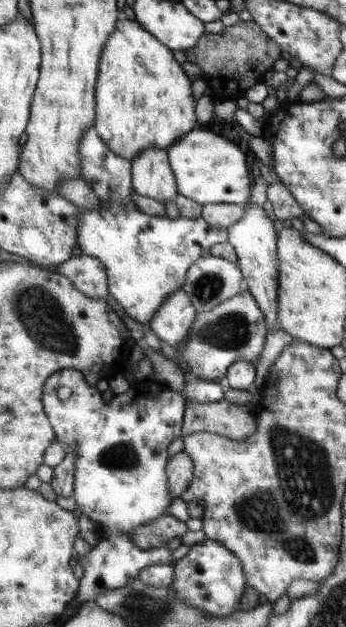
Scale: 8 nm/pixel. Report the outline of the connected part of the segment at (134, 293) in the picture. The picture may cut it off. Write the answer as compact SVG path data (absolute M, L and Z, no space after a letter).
M91 125L83 132L83 139L79 140L79 178L95 193L101 206L91 210L80 209L78 227L78 247L83 254L101 261L106 273L108 292L111 297L123 308L125 314L131 320L143 325L147 325L151 317L156 313L159 306L163 305L163 300L167 296L175 293L185 283L186 273L189 271L194 261L201 257L203 249L209 249L212 245L226 241L226 230L203 221L203 218L168 218L155 217L151 214L143 213L135 208L131 200L131 172L130 161L117 156L115 152L103 144L97 130Z

